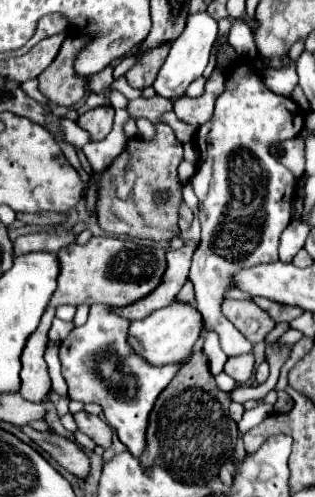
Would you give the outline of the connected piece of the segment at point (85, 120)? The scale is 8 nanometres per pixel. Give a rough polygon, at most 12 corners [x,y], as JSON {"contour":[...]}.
{"contour":[[95,107],[77,125],[103,141],[113,129],[115,109]]}

